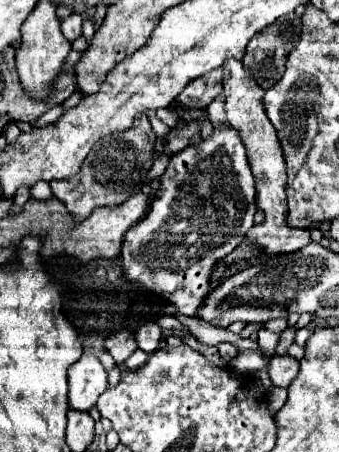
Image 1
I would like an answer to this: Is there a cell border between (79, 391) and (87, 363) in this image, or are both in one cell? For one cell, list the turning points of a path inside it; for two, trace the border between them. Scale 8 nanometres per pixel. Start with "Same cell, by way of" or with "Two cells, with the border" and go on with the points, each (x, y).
Same cell, by way of (79, 389)

